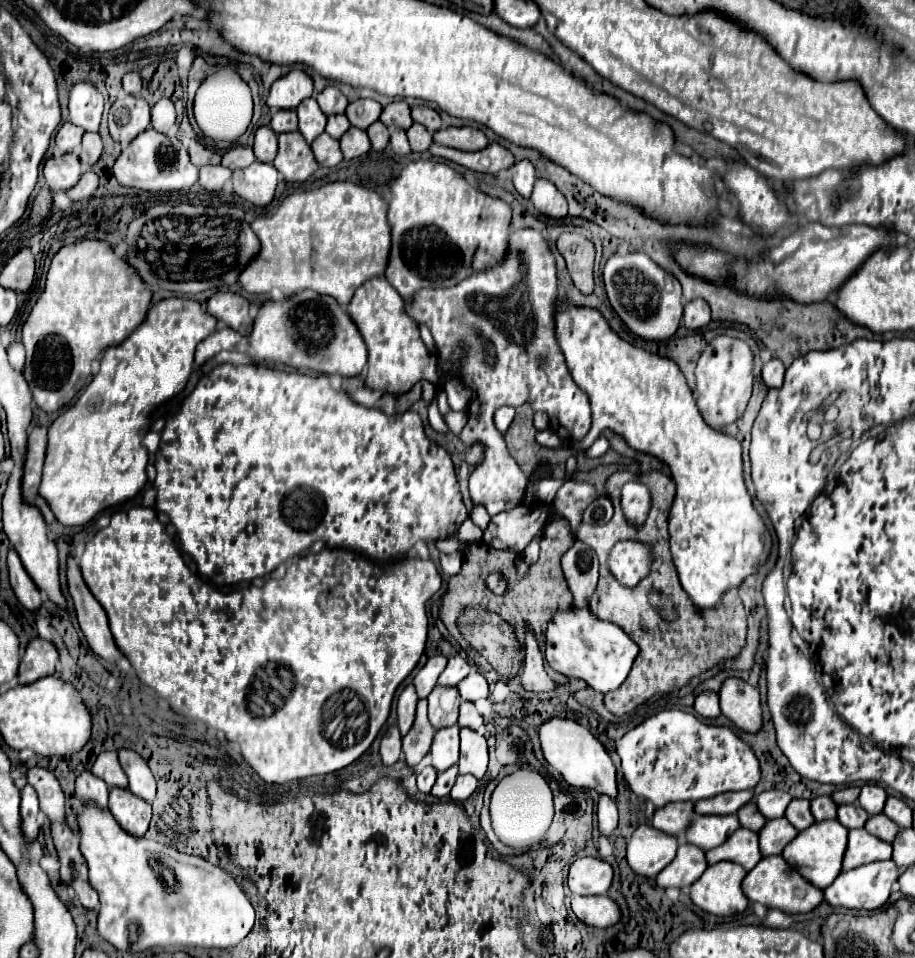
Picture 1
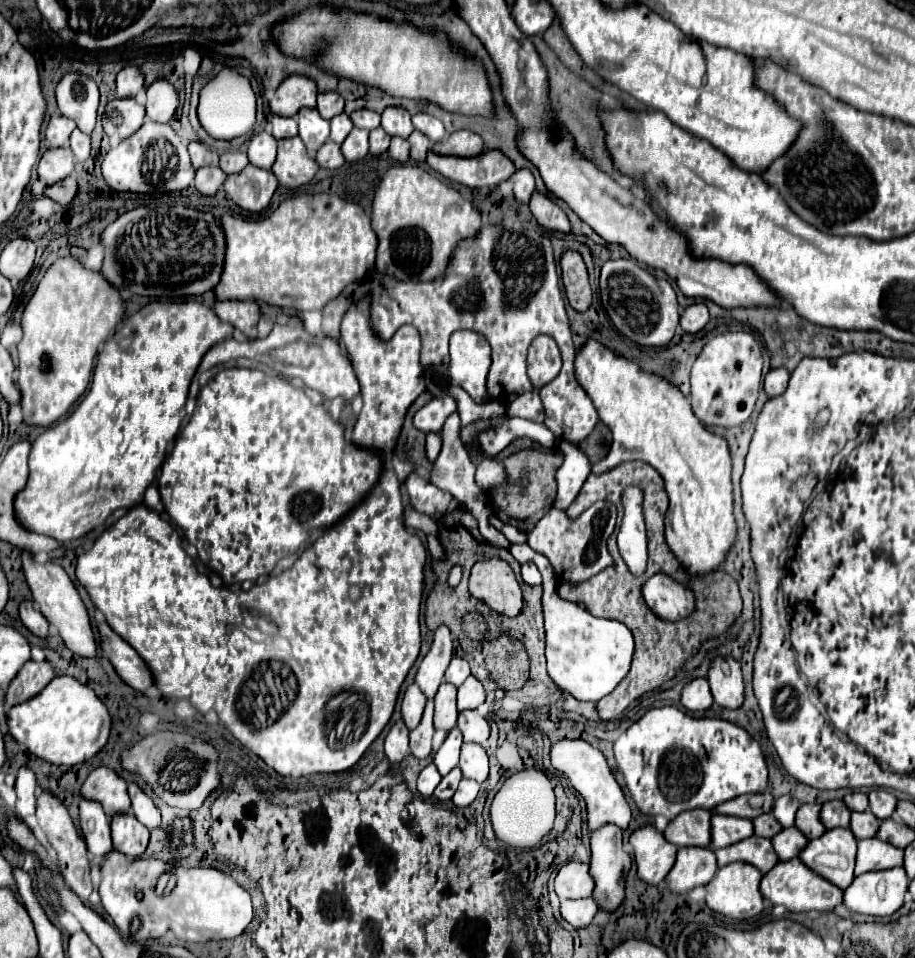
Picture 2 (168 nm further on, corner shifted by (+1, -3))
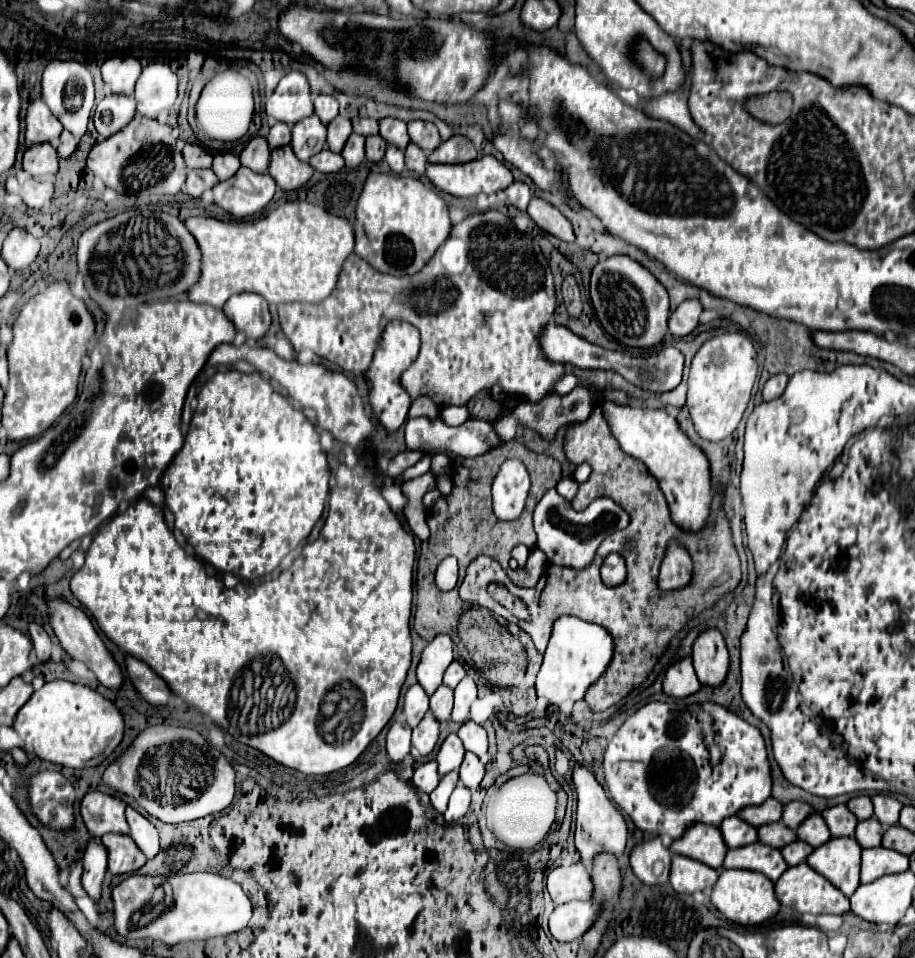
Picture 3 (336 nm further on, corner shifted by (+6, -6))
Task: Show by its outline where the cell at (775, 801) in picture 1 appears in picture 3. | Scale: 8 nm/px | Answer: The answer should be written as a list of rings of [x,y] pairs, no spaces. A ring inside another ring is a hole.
[[[789,802],[783,808],[783,816],[781,822],[785,826],[789,826],[791,830],[797,830],[797,826],[813,812],[813,808],[807,802]]]

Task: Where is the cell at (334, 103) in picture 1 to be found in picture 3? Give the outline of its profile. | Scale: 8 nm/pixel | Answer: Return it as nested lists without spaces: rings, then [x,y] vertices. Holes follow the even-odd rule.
[[[319,94],[315,98],[315,114],[321,118],[323,124],[329,124],[339,112],[339,104],[335,100],[335,96],[329,94]]]

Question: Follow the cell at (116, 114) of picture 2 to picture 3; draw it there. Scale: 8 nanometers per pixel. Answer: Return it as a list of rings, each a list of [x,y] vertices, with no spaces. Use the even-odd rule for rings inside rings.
[[[113,94],[103,98],[95,108],[95,128],[101,138],[109,138],[109,134],[117,134],[123,130],[135,116],[135,102],[131,96]]]

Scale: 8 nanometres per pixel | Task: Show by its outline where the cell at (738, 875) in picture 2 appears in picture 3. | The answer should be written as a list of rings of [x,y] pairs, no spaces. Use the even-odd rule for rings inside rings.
[[[721,870],[719,880],[713,888],[711,894],[711,904],[731,922],[751,926],[751,924],[761,924],[767,918],[771,918],[779,910],[779,902],[775,898],[773,882],[765,878],[763,874],[755,874],[751,870]]]

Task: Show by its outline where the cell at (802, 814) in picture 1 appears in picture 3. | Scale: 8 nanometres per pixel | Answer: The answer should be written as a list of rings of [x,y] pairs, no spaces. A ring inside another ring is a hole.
[[[813,812],[797,828],[797,838],[803,840],[803,842],[807,842],[807,844],[811,844],[813,848],[817,848],[817,846],[821,846],[823,842],[827,842],[831,838],[831,832],[829,832],[825,820],[821,818],[821,814]]]

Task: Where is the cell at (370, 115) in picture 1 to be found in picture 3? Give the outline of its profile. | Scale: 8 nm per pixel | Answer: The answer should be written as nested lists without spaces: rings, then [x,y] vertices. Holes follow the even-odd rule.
[[[353,118],[353,132],[361,136],[371,136],[379,132],[379,124],[373,118]]]

